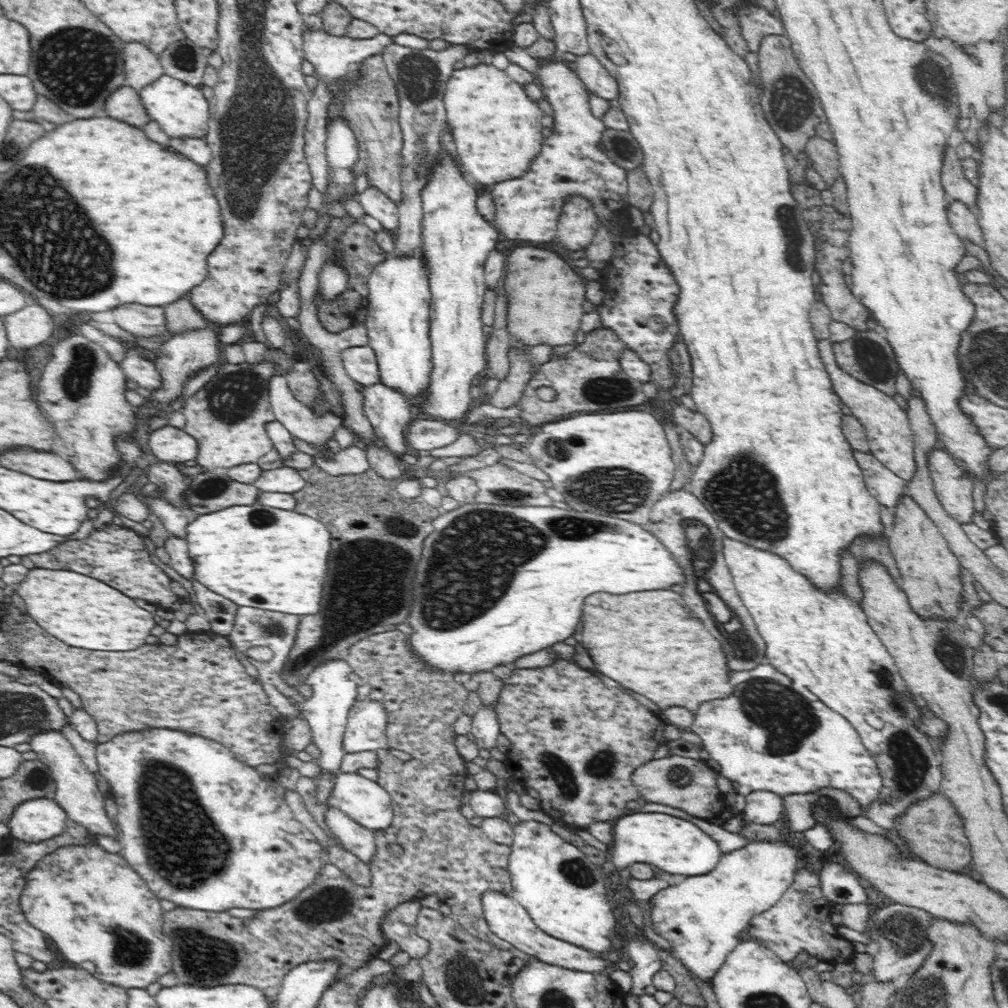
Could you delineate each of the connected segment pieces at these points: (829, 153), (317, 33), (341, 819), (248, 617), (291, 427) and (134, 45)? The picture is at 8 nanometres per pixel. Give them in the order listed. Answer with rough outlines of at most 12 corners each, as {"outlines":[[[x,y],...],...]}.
{"outlines":[[[812,138],[806,152],[828,188],[839,174],[839,154],[832,142]],[[306,29],[305,60],[313,75],[338,79],[370,56],[392,37],[336,36]],[[329,805],[324,816],[336,842],[370,865],[373,831]],[[239,607],[229,638],[245,655],[266,646],[271,660],[247,659],[262,684],[291,702],[304,696],[281,677],[298,615]],[[284,374],[270,378],[275,418],[292,436],[318,448],[343,419],[317,417],[295,400]],[[125,43],[126,86],[138,92],[164,74],[145,44]]]}

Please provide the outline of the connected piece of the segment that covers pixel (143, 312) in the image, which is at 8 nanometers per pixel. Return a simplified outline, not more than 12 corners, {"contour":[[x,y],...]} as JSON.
{"contour":[[126,304],[115,323],[142,338],[164,338],[163,307]]}

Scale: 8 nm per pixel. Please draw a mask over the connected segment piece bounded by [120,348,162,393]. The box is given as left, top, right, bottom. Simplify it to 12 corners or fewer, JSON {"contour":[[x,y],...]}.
{"contour":[[126,350],[120,365],[131,386],[162,386],[154,362]]}

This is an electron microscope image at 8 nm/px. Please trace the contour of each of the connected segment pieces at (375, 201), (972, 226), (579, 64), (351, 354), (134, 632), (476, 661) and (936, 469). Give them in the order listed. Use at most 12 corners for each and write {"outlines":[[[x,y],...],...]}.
{"outlines":[[[378,188],[357,196],[366,215],[393,233],[399,225],[397,204]],[[949,200],[947,217],[954,232],[982,246],[978,217],[966,204]],[[591,54],[575,73],[592,94],[618,98],[618,83]],[[369,345],[345,348],[346,374],[360,387],[381,384]],[[33,568],[14,592],[58,640],[131,651],[156,615],[78,572]],[[432,513],[406,623],[432,669],[573,636],[592,592],[685,576],[644,526]],[[946,451],[928,456],[940,504],[956,522],[972,522],[970,479]]]}

